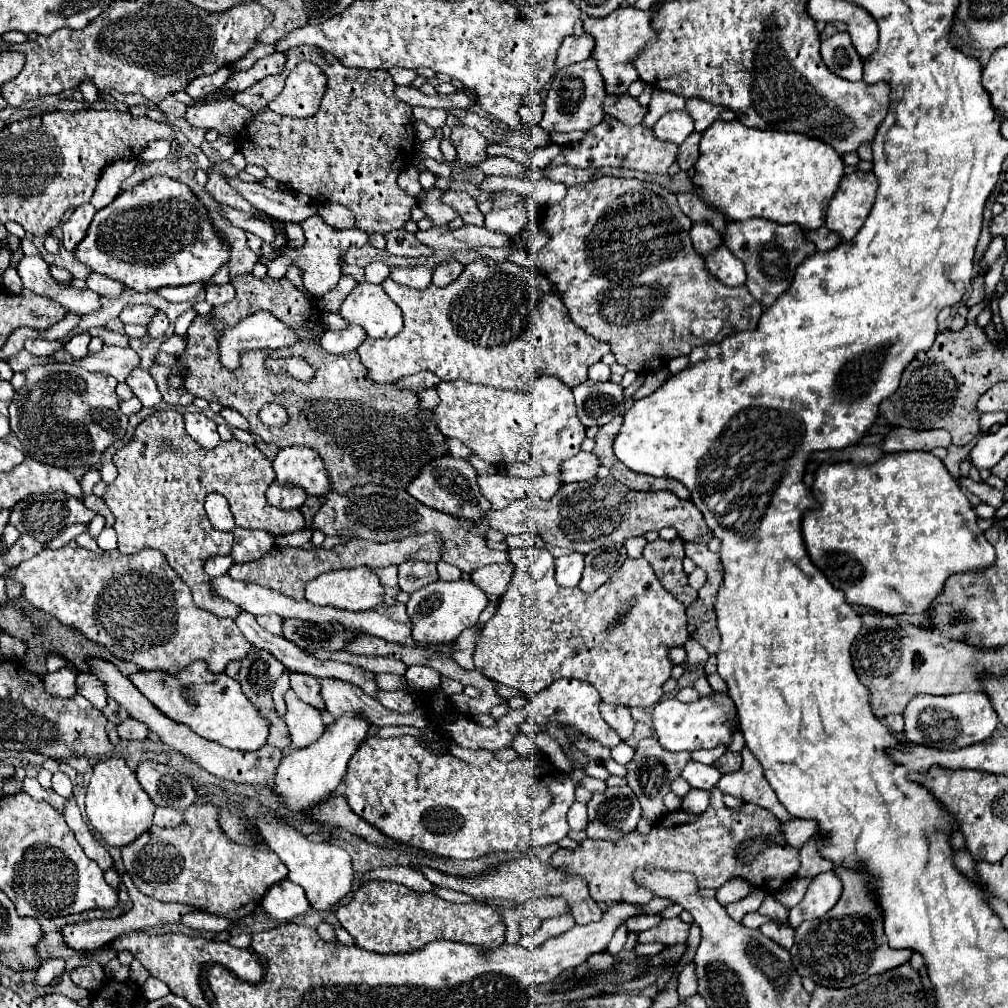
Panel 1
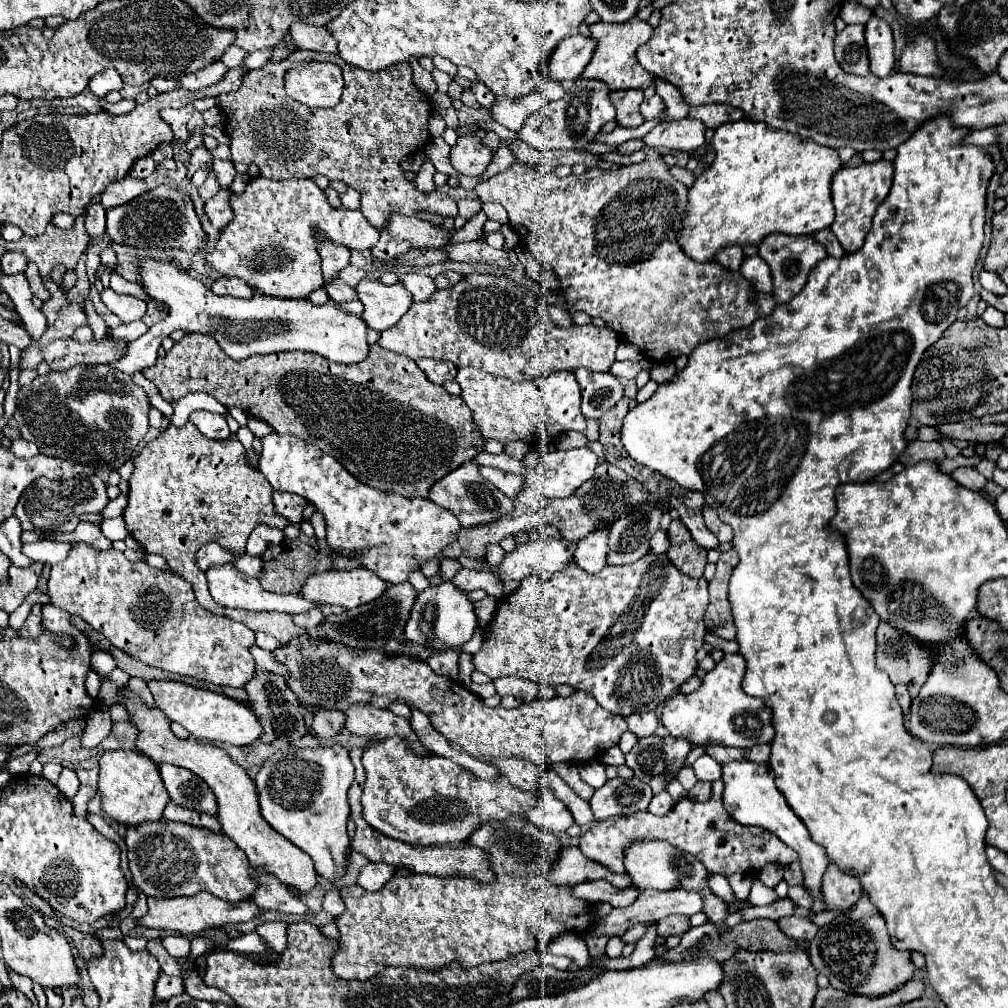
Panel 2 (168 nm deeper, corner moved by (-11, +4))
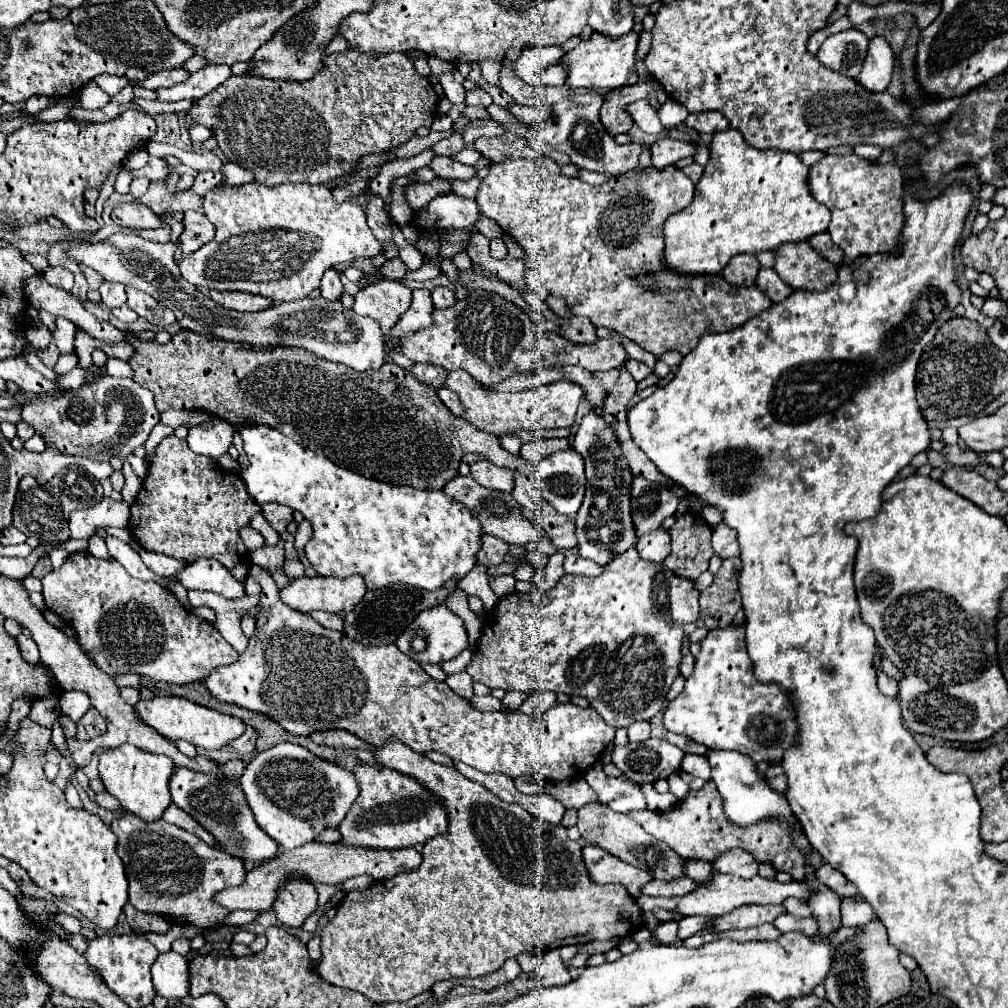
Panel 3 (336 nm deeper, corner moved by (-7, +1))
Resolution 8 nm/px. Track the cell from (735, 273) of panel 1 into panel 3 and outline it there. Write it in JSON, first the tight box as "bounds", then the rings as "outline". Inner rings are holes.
{"bounds":[757,268,793,302],"outline":[[[761,268],[761,270],[759,270],[757,288],[759,288],[761,292],[765,292],[773,302],[781,302],[781,300],[785,300],[789,294],[793,294],[793,288],[791,288],[789,284],[785,284],[773,268]]]}

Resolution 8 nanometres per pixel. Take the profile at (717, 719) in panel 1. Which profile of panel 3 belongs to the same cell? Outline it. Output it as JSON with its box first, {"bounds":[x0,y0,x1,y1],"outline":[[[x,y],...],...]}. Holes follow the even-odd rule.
{"bounds":[663,624,799,764],"outline":[[[743,624],[727,628],[715,628],[701,640],[701,652],[695,656],[695,670],[685,680],[683,692],[669,702],[663,722],[665,728],[677,734],[685,734],[691,740],[711,748],[711,750],[737,750],[747,754],[755,764],[769,762],[779,764],[783,752],[797,744],[799,726],[795,724],[795,708],[791,708],[791,698],[787,690],[779,684],[759,684],[755,680],[751,658],[747,656],[747,648],[743,648]]]}

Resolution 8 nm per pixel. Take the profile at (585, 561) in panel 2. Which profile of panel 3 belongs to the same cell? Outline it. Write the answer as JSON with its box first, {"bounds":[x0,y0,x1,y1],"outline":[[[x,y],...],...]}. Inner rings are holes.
{"bounds":[573,412,637,564],"outline":[[[587,412],[583,416],[573,440],[573,450],[583,456],[587,474],[585,500],[577,512],[575,522],[575,534],[579,540],[577,550],[589,560],[607,564],[615,556],[623,554],[627,548],[633,548],[637,544],[635,524],[631,520],[631,468],[627,468],[627,460],[623,460],[623,452],[619,448],[619,442],[615,440],[615,432],[611,432],[603,416],[595,416],[595,412]]]}

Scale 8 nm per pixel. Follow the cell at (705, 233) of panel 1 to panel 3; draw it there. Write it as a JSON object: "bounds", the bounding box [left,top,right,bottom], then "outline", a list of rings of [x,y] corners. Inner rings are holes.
{"bounds":[723,254,761,286],"outline":[[[739,254],[727,264],[727,268],[723,270],[723,278],[735,286],[753,286],[759,268],[761,264],[755,256]]]}

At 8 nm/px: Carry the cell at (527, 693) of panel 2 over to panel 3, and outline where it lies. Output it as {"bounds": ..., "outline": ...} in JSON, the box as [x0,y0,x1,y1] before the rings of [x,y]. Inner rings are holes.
{"bounds":[521,692,557,716],"outline":[[[533,692],[521,704],[521,712],[529,714],[529,716],[531,714],[543,714],[543,712],[549,712],[549,708],[553,708],[555,704],[557,704],[555,692]]]}

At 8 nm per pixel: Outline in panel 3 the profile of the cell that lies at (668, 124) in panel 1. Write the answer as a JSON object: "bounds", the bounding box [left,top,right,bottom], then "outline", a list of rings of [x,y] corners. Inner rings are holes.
{"bounds":[649,138,695,170],"outline":[[[661,138],[661,140],[653,142],[649,146],[649,150],[651,150],[653,168],[657,168],[657,170],[673,166],[677,160],[695,154],[695,146],[691,142],[683,142],[683,140],[675,140],[675,138]]]}

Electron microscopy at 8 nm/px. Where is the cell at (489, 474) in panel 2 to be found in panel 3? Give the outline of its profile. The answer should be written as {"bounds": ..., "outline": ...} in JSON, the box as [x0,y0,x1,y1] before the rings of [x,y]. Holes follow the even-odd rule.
{"bounds":[471,460,513,492],"outline":[[[479,460],[479,462],[471,464],[471,478],[475,482],[479,482],[481,486],[491,488],[491,490],[499,490],[499,492],[511,492],[513,490],[511,470],[499,468],[499,466],[491,464],[489,460]]]}

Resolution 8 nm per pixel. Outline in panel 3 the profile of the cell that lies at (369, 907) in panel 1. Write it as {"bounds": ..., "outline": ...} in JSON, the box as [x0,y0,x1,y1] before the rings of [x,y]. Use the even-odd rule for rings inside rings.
{"bounds":[319,738,643,1002],"outline":[[[391,738],[387,744],[383,744],[381,748],[375,748],[375,758],[391,768],[397,770],[399,774],[405,774],[409,778],[415,778],[421,786],[425,786],[427,790],[431,790],[431,794],[439,796],[443,800],[447,818],[449,818],[449,826],[447,832],[443,832],[443,836],[435,836],[431,840],[427,840],[427,844],[423,846],[423,862],[419,868],[409,870],[409,872],[401,872],[393,878],[387,880],[375,880],[369,888],[365,890],[355,890],[355,892],[347,892],[345,898],[339,902],[337,906],[337,914],[335,918],[321,930],[321,952],[323,952],[323,960],[319,964],[319,976],[323,976],[323,980],[327,980],[333,986],[341,986],[341,988],[349,988],[355,992],[361,992],[363,996],[367,996],[371,1002],[395,1002],[395,1000],[409,1000],[421,992],[427,992],[433,988],[433,984],[441,982],[441,980],[451,980],[451,978],[479,978],[479,976],[487,976],[493,974],[501,968],[501,964],[507,958],[515,958],[521,952],[539,952],[545,948],[561,948],[561,946],[579,946],[579,944],[587,944],[593,940],[611,940],[611,938],[623,938],[629,936],[631,932],[637,932],[643,928],[643,910],[639,908],[637,900],[625,892],[623,884],[605,884],[599,886],[591,880],[585,864],[583,864],[583,854],[581,854],[581,844],[569,840],[567,836],[567,828],[565,826],[553,826],[547,824],[531,814],[527,814],[519,804],[511,804],[511,802],[503,802],[499,800],[495,794],[491,794],[487,788],[483,788],[477,782],[467,780],[461,772],[457,772],[455,768],[447,768],[441,764],[431,762],[425,754],[413,752],[411,748],[407,748],[405,744],[401,744],[399,740]]]}

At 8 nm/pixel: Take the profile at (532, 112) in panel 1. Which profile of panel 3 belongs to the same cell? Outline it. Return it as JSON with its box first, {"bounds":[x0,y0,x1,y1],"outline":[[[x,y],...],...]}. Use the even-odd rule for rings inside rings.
{"bounds":[479,60,501,86],"outline":[[[483,60],[479,66],[481,66],[483,80],[493,84],[493,86],[497,86],[499,84],[499,68],[501,68],[501,64],[493,62],[493,60]]]}

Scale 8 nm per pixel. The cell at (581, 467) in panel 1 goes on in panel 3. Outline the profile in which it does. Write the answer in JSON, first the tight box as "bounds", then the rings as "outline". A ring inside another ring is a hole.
{"bounds":[537,450,585,516],"outline":[[[559,450],[539,462],[537,488],[559,514],[575,516],[585,494],[585,464],[573,450]]]}

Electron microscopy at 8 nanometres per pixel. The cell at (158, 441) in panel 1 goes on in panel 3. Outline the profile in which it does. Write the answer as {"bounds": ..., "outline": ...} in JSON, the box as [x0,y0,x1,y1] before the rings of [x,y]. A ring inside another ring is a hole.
{"bounds":[129,436,261,582],"outline":[[[169,436],[157,446],[155,454],[149,458],[149,474],[143,482],[143,490],[139,492],[137,500],[131,504],[129,530],[145,550],[161,552],[177,560],[195,560],[201,556],[215,558],[227,570],[231,570],[231,574],[239,582],[245,582],[251,562],[249,558],[245,558],[245,546],[239,536],[239,528],[247,526],[249,518],[255,512],[261,512],[261,506],[249,498],[243,480],[237,474],[225,472],[223,468],[215,466],[215,460],[191,452],[185,440],[179,440],[177,436]]]}

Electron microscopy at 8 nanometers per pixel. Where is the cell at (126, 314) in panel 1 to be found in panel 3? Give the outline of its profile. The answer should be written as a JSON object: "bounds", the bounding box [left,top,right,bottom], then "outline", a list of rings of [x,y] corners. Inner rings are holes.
{"bounds":[99,282,127,308],"outline":[[[103,282],[99,286],[99,294],[101,294],[101,300],[107,308],[119,308],[127,302],[127,296],[125,296],[125,286],[123,284],[113,284],[113,282]]]}

